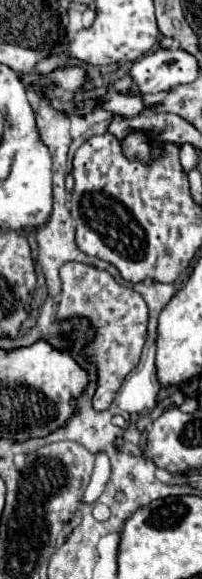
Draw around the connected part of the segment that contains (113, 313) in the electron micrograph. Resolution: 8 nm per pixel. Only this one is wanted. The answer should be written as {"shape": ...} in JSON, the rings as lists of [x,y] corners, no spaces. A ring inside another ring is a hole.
{"shape":[[[66,262],[62,266],[62,270],[60,270],[60,278],[62,278],[62,302],[58,306],[56,316],[60,320],[62,318],[72,318],[72,316],[86,316],[96,326],[98,334],[96,334],[94,342],[88,348],[84,348],[84,352],[78,352],[76,356],[78,356],[78,362],[82,362],[82,366],[84,366],[86,360],[90,360],[90,362],[96,364],[96,370],[98,370],[98,390],[96,390],[96,396],[94,396],[92,404],[94,404],[96,410],[106,410],[110,406],[114,394],[122,386],[122,380],[126,378],[126,374],[140,360],[140,352],[142,352],[142,346],[144,346],[144,340],[146,340],[146,322],[148,322],[146,302],[142,300],[142,296],[134,288],[116,282],[106,270],[98,270],[98,268],[90,266],[90,264]]]}

